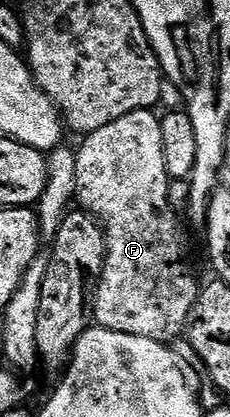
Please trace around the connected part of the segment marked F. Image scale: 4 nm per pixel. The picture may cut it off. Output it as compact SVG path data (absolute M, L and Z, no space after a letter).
M137 109L85 134L81 138L82 146L76 149L74 196L77 204L82 204L79 206L85 212L97 217L106 231L106 262L94 291L93 320L104 329L173 343L187 332L191 324L200 284L193 271L185 265L190 253L190 237L178 218L181 217L179 210L172 208L168 199L171 177L165 170L161 120L156 114L148 109Z

